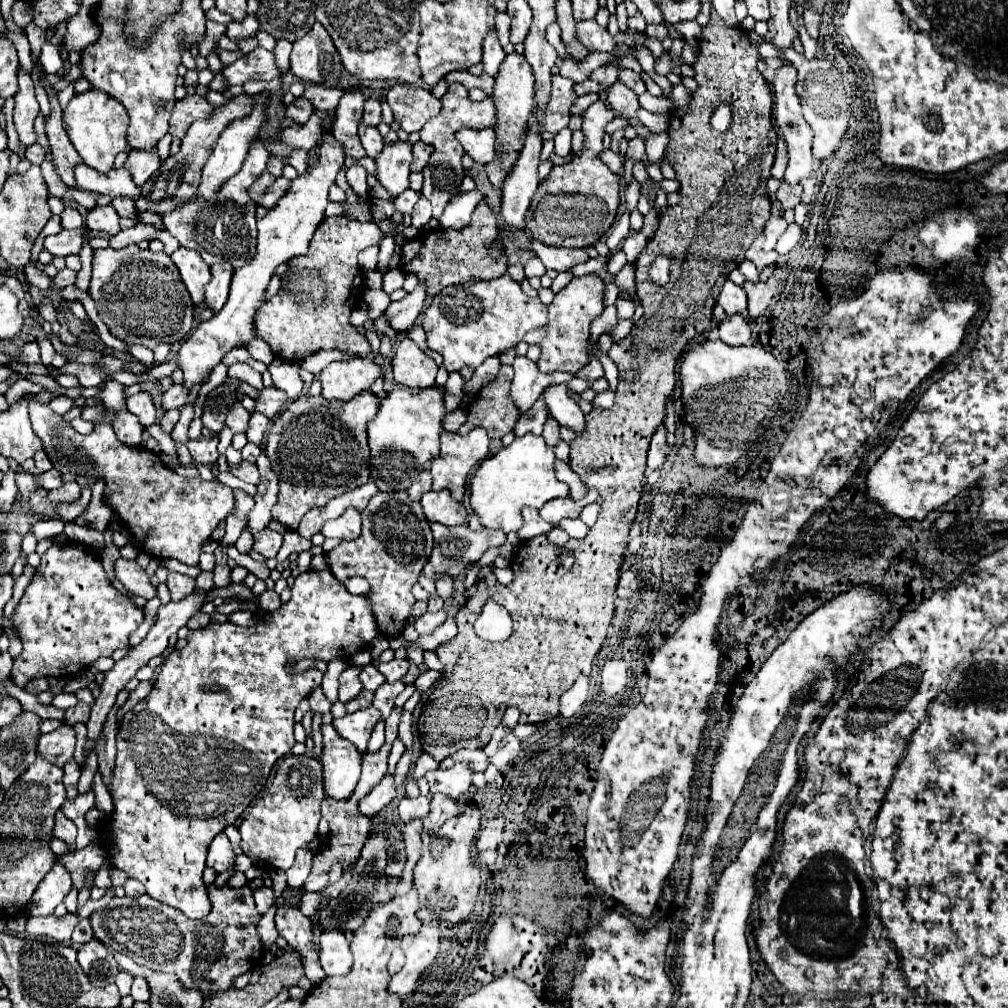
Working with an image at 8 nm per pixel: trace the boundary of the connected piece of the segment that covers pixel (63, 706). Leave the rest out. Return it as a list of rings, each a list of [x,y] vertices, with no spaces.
[[[61,692],[59,694],[55,694],[55,698],[53,698],[53,702],[51,702],[51,704],[61,710],[67,710],[67,708],[75,706],[77,702],[78,700],[73,696],[73,694]]]

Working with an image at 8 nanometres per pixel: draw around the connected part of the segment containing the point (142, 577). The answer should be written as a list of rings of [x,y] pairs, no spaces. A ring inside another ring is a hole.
[[[119,558],[115,562],[115,574],[127,592],[135,596],[143,596],[145,600],[155,596],[155,586],[149,582],[147,572],[135,560]]]

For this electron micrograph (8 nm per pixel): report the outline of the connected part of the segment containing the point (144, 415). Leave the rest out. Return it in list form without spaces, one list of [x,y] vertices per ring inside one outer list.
[[[137,392],[133,396],[127,398],[127,408],[139,418],[139,422],[147,428],[155,422],[155,406],[153,406],[153,400],[147,392]]]

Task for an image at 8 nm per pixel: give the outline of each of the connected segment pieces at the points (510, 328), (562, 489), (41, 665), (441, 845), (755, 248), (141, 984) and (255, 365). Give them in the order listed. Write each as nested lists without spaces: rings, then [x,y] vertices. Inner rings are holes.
[[[509,274],[495,280],[447,286],[423,312],[427,346],[443,356],[443,364],[449,372],[461,370],[463,366],[477,368],[485,358],[517,346],[529,330],[545,324],[547,306],[539,298],[525,296],[519,282],[515,282]]]
[[[525,434],[523,438],[515,438],[509,446],[501,448],[495,456],[483,460],[475,470],[475,474],[471,476],[471,508],[475,510],[475,514],[479,516],[485,528],[501,528],[505,532],[517,532],[523,524],[521,510],[525,506],[541,508],[545,502],[563,496],[569,496],[569,486],[555,478],[555,452],[551,450],[551,446],[543,442],[543,436],[535,436],[535,434]]]
[[[65,542],[53,544],[43,556],[41,564],[35,570],[35,578],[27,586],[19,606],[13,612],[15,626],[19,628],[23,652],[15,658],[11,680],[23,688],[33,678],[71,678],[77,672],[85,670],[91,662],[101,656],[111,656],[117,648],[129,648],[129,636],[143,622],[143,610],[131,604],[119,590],[111,586],[105,576],[101,558],[93,554],[85,544]]]
[[[471,804],[467,810],[453,820],[447,820],[439,832],[421,832],[421,838],[425,840],[421,858],[413,870],[413,888],[419,894],[419,910],[417,918],[423,924],[445,920],[445,922],[461,922],[465,920],[473,908],[481,886],[479,868],[475,868],[475,862],[471,858],[471,848],[477,838],[479,826],[481,826],[481,810]]]
[[[759,236],[759,238],[751,244],[751,248],[747,250],[747,258],[749,258],[751,262],[755,262],[757,270],[763,270],[765,266],[773,266],[773,264],[777,262],[779,254],[777,254],[775,250],[765,252],[765,250],[763,250],[763,236]]]
[[[135,976],[135,982],[133,982],[133,988],[131,988],[131,996],[137,1000],[137,1002],[149,1002],[149,996],[151,990],[149,990],[149,984],[145,978],[141,976]]]
[[[246,347],[234,348],[230,352],[228,352],[222,360],[222,363],[228,368],[237,362],[245,362],[246,364],[251,366],[253,370],[257,370],[259,374],[263,374],[263,372],[267,370],[267,366],[265,366],[263,362],[257,362],[257,360],[254,360],[250,356]]]

